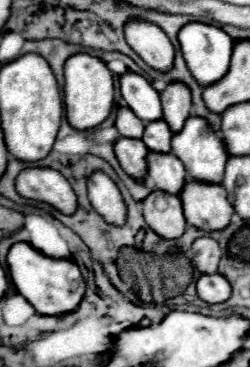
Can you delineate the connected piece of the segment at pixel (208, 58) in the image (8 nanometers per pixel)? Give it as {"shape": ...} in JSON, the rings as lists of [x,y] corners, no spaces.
{"shape":[[[200,22],[186,24],[178,34],[184,60],[200,86],[210,86],[224,78],[230,66],[234,40],[224,30]]]}

